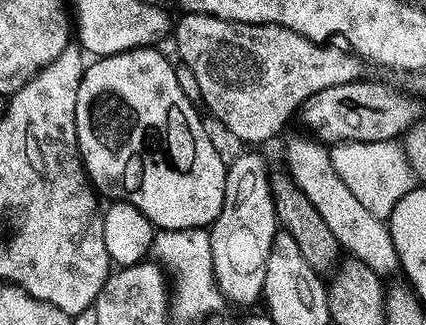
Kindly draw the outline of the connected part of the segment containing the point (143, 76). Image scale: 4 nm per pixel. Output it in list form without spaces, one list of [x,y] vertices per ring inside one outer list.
[[[154,46],[133,48],[132,51],[119,52],[116,55],[96,58],[93,62],[95,64],[93,64],[92,67],[90,64],[90,66],[84,70],[83,80],[81,81],[81,89],[77,89],[77,117],[75,118],[77,121],[77,141],[79,142],[79,156],[83,158],[83,165],[87,168],[87,176],[91,178],[92,184],[100,196],[106,197],[106,195],[108,195],[108,200],[128,203],[137,209],[141,209],[141,213],[145,213],[145,217],[149,217],[149,221],[155,224],[156,228],[162,229],[164,231],[168,231],[169,229],[189,229],[190,227],[210,228],[211,224],[214,223],[215,218],[218,217],[221,213],[221,205],[223,204],[223,198],[225,197],[225,181],[227,180],[228,164],[225,162],[225,159],[223,163],[222,157],[219,156],[218,149],[215,148],[214,141],[211,140],[209,136],[207,136],[207,131],[205,128],[203,128],[203,123],[201,120],[199,120],[199,115],[197,112],[195,112],[195,107],[193,104],[191,104],[190,97],[187,96],[185,92],[183,92],[183,87],[181,84],[179,84],[178,73],[175,72],[173,68],[171,68],[170,61],[167,60],[161,52],[155,50],[156,48]]]

